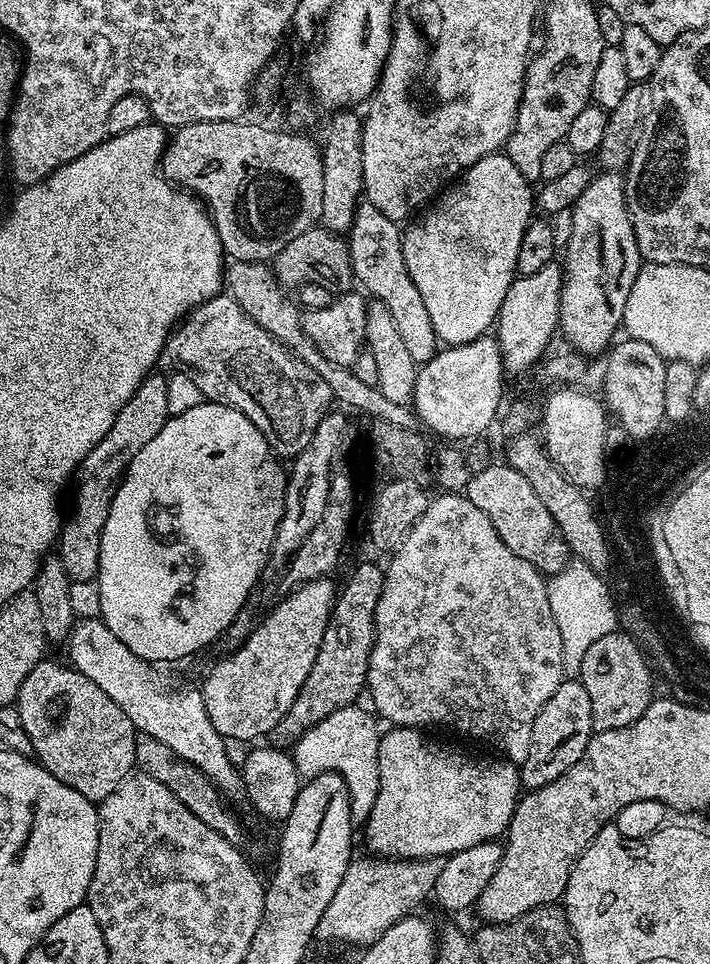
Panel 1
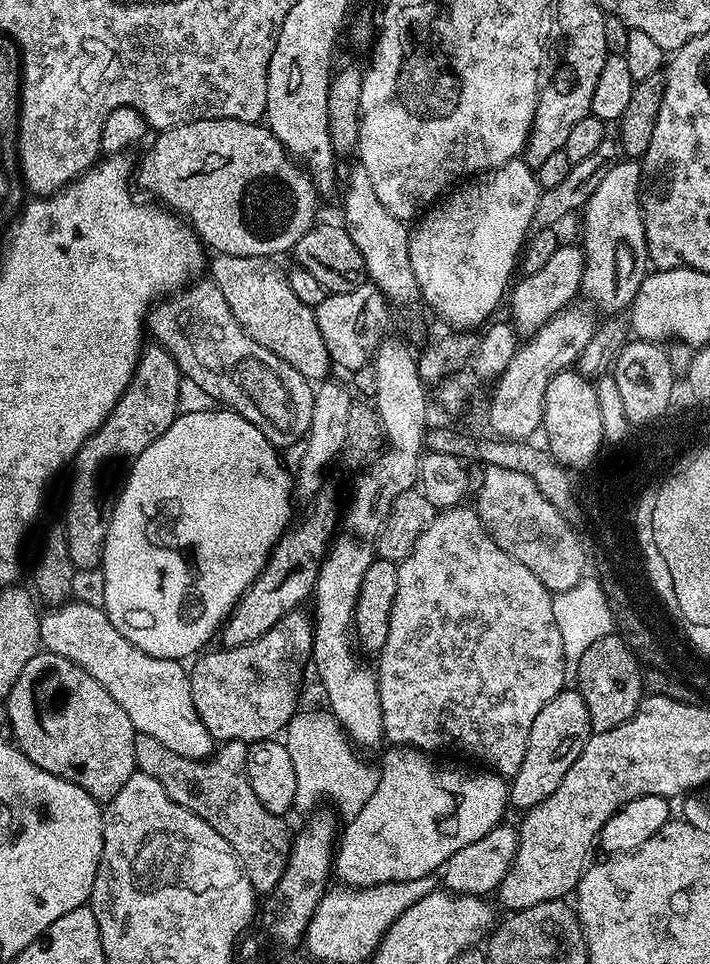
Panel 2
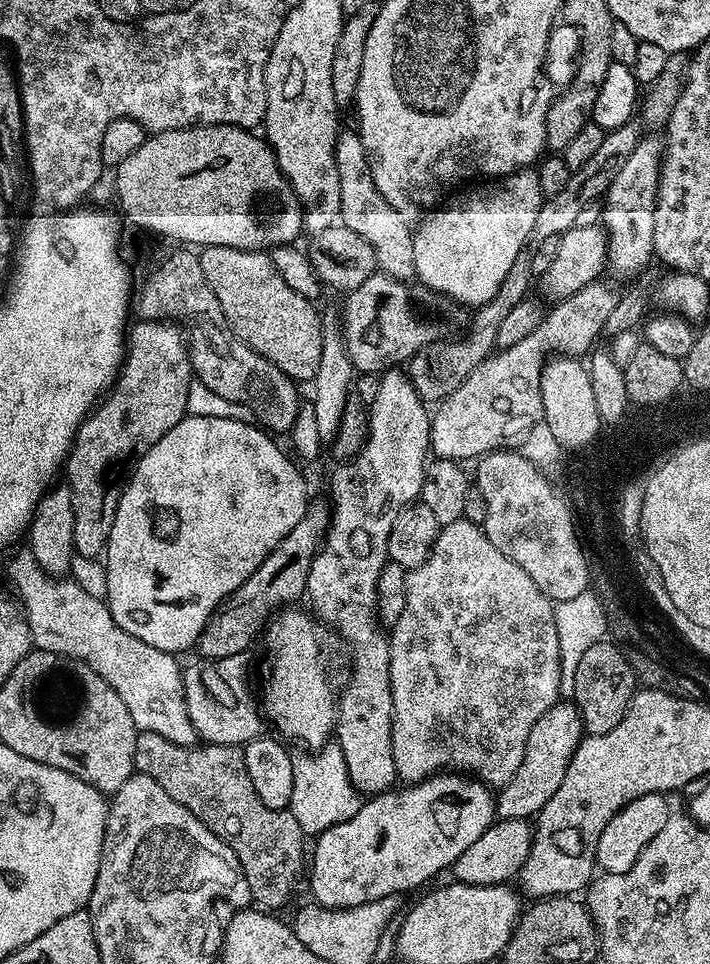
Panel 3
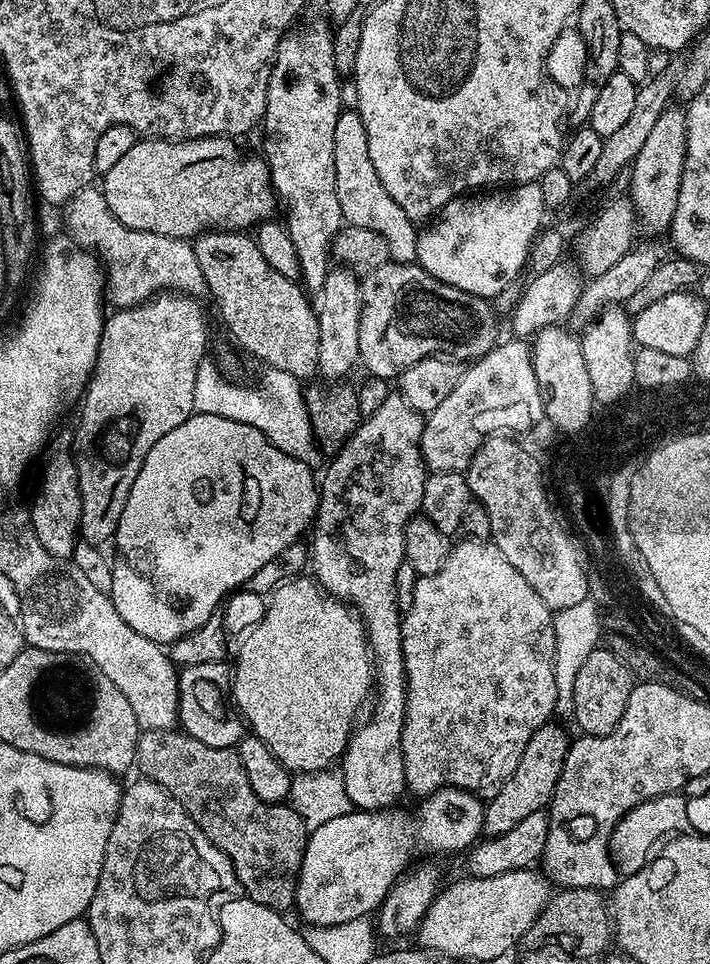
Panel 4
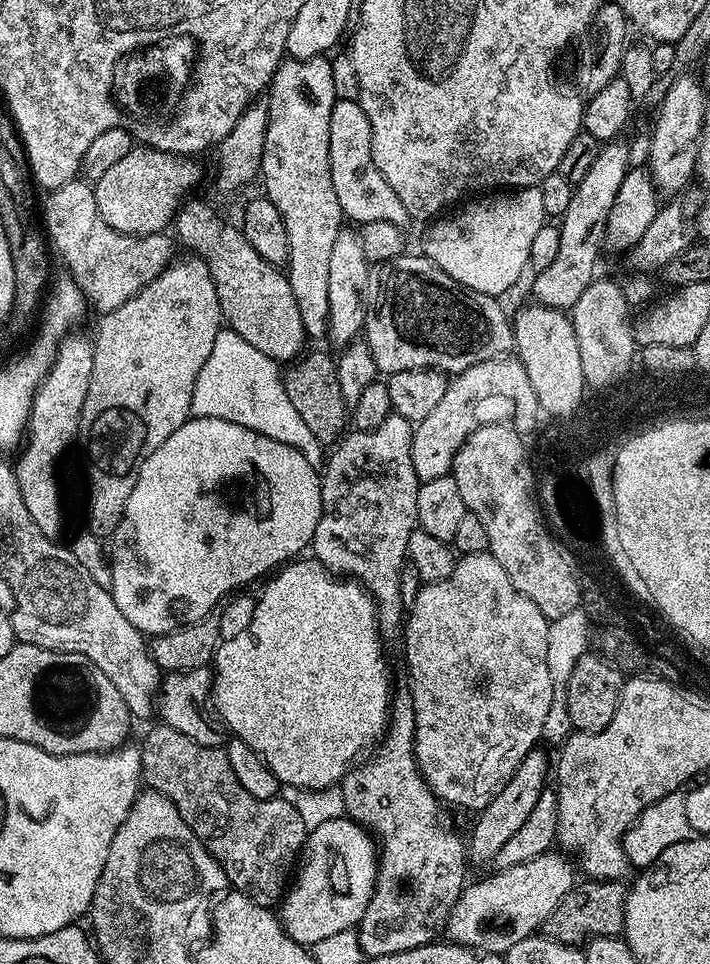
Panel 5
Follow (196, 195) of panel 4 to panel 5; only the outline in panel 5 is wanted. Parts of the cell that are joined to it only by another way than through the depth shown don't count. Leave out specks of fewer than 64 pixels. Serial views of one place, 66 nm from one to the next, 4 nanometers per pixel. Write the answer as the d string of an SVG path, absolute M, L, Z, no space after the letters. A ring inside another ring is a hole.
M136 146L126 158L121 158L111 170L106 170L102 178L94 182L94 202L98 214L102 214L102 222L122 234L131 236L149 236L155 232L163 233L173 223L178 205L193 190L200 180L200 168L195 159L186 156L175 156L169 152L160 152L157 148Z

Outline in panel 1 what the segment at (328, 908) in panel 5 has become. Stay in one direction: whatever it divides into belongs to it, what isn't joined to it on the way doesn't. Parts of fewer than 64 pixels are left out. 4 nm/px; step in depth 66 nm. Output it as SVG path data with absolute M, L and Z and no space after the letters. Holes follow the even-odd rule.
M393 726L378 747L380 789L369 818L362 825L364 844L372 851L369 853L376 858L398 860L429 860L431 856L447 858L470 846L503 837L512 823L516 802L522 795L520 769L510 760L495 759L475 760L456 748L447 748L431 740L419 728Z

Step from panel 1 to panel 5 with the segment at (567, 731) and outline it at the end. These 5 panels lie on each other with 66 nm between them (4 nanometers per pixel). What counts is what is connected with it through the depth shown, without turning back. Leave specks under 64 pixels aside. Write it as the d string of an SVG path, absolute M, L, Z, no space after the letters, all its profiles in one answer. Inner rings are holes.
M537 746L528 752L518 770L514 770L510 782L506 782L506 786L487 806L479 809L477 816L480 817L472 824L472 837L469 835L466 840L466 856L471 863L472 860L476 864L495 861L498 850L502 850L502 845L518 834L526 818L530 818L534 806L538 806L538 798L542 798L550 784L550 760L548 764L548 756L543 750L543 747Z

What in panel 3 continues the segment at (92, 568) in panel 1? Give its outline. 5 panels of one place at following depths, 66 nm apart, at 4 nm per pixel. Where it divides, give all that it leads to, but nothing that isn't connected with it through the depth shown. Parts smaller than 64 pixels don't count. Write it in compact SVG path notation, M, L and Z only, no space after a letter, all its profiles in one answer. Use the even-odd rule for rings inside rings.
M137 319L126 332L126 355L120 366L120 375L106 395L88 413L68 452L66 487L70 490L70 502L74 504L75 555L100 558L105 555L110 530L114 526L114 514L120 505L128 477L137 462L146 455L150 446L158 442L178 422L182 422L188 410L188 395L194 379L192 360L188 356L186 333L181 325L166 320Z

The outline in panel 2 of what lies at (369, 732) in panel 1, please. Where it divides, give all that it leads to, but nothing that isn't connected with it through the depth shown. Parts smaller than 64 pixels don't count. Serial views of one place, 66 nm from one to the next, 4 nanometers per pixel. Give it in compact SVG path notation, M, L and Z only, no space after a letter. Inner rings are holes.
M304 710L292 716L291 722L284 730L284 743L290 755L290 762L293 763L295 772L295 782L298 784L295 790L295 802L293 807L303 814L313 811L319 804L317 804L323 796L328 796L335 804L335 811L343 821L353 820L358 816L359 811L366 806L370 800L374 790L377 788L379 775L377 771L373 770L364 764L360 755L352 744L348 734L341 727L336 717L329 711L324 712L304 712Z

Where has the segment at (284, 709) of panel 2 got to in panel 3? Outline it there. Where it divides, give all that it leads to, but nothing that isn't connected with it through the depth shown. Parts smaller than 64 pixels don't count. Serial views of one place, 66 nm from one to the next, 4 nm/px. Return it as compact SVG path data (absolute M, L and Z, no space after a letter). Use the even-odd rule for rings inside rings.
M247 655L231 656L221 660L204 660L183 669L186 714L194 722L194 730L201 741L214 744L249 744L261 735L262 708L258 696L248 685Z

